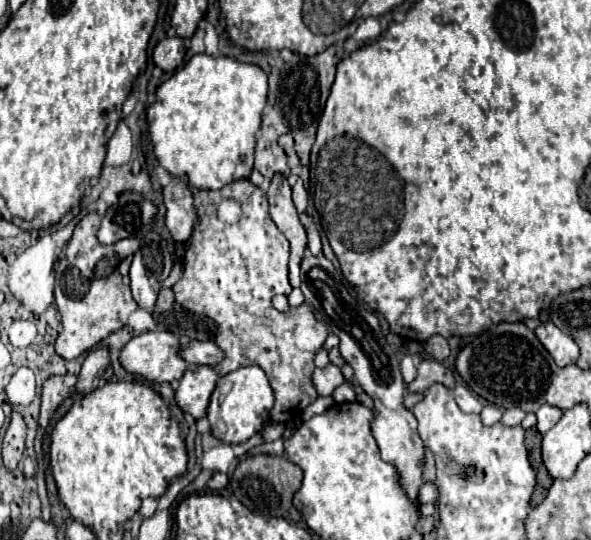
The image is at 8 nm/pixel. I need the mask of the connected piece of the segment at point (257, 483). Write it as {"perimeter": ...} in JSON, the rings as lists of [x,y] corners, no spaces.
{"perimeter":[[[258,454],[242,460],[230,480],[230,486],[234,490],[234,496],[254,514],[262,516],[282,516],[290,522],[300,522],[300,512],[292,504],[292,496],[298,492],[302,484],[302,470],[282,458],[272,458],[268,454]]]}

